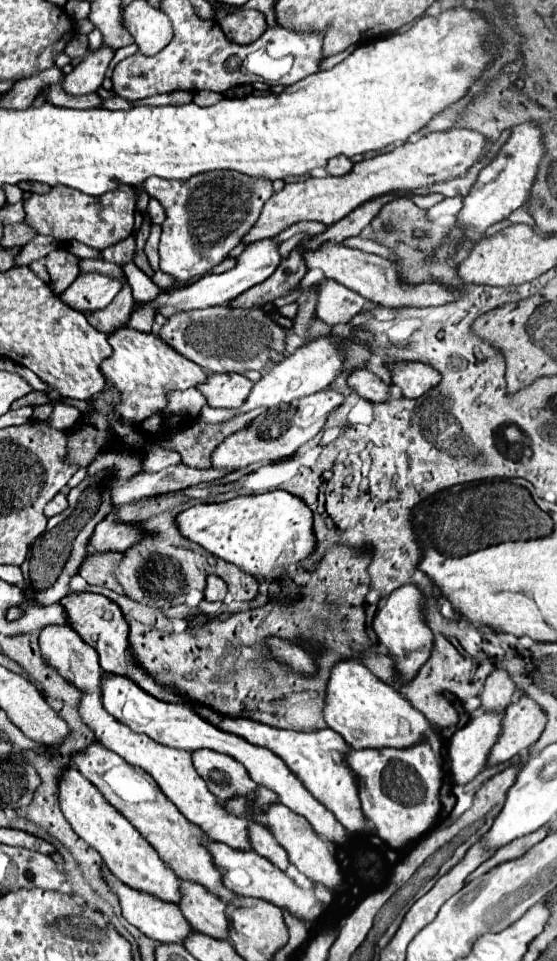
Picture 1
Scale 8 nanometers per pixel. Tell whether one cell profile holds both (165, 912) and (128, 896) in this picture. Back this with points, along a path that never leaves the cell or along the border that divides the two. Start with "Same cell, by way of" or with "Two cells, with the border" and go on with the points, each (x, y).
Same cell, by way of (159, 914)

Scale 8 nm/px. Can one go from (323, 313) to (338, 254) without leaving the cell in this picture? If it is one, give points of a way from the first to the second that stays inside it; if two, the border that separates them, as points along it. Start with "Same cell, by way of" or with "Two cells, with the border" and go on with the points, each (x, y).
Two cells, with the border (325, 280), (337, 281), (348, 289), (359, 293), (364, 299), (374, 302), (377, 306)

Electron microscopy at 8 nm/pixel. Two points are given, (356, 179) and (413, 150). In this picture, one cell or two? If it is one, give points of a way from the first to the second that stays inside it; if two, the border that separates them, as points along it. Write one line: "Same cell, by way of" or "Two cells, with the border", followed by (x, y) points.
Same cell, by way of (382, 178)

